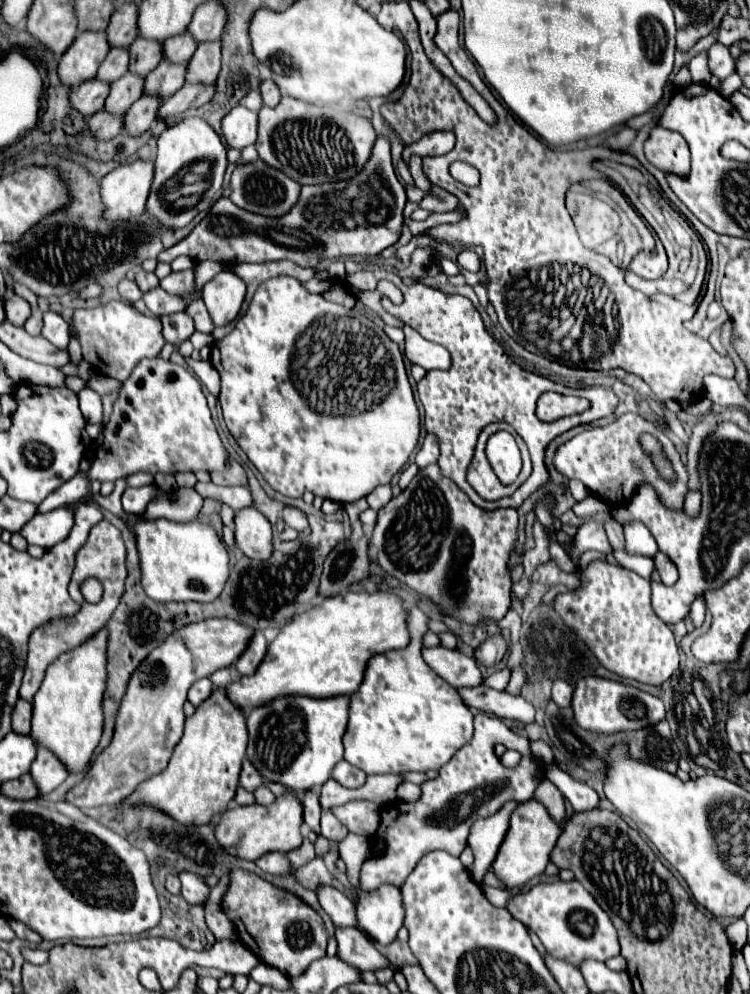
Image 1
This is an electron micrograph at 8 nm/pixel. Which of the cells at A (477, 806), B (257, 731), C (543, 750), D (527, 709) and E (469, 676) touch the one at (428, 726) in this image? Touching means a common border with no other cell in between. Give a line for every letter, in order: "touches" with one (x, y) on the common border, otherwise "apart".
A: touches (461, 746)
B: touches (346, 728)
C: apart
D: touches (465, 702)
E: touches (436, 672)

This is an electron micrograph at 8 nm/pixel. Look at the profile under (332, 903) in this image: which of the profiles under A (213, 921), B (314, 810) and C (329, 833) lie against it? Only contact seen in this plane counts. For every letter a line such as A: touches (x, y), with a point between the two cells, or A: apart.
A: apart
B: apart
C: apart

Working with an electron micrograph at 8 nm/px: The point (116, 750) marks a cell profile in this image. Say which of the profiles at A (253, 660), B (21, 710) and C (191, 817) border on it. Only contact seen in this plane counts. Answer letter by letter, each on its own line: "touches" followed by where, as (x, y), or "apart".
A: touches (244, 651)
B: apart
C: touches (166, 765)

